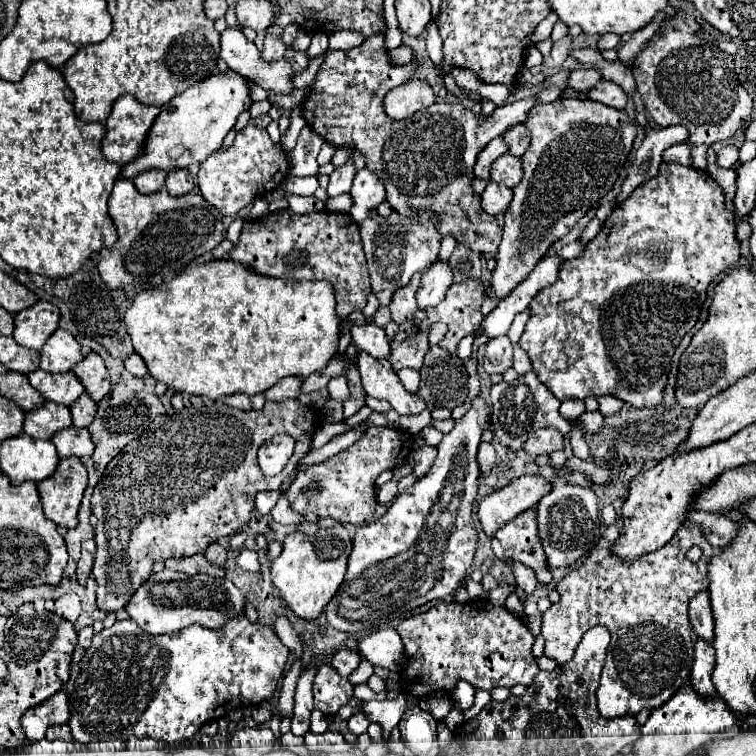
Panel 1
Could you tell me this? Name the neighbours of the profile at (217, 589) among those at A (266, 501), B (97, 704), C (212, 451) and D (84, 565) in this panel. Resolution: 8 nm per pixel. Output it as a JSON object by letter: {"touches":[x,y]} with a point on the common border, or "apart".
{"A":"apart","B":{"touches":[184,627]},"C":{"touches":[135,590]},"D":"apart"}

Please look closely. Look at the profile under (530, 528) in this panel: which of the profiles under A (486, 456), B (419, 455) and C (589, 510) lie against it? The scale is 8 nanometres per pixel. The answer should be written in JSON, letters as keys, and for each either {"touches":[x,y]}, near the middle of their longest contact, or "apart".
{"A":"apart","B":"apart","C":{"touches":[540,539]}}

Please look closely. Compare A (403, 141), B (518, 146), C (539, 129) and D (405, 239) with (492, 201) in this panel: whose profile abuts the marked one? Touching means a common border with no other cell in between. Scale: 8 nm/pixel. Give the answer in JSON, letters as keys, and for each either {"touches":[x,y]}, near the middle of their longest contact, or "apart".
{"A":{"touches":[484,209]},"B":"apart","C":{"touches":[510,201]},"D":"apart"}

